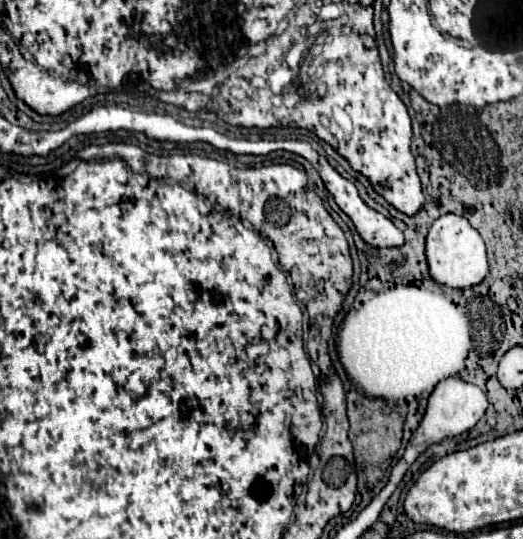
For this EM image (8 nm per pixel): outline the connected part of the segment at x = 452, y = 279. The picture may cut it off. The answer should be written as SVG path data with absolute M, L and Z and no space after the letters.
M442 215L438 217L430 231L428 231L428 269L430 277L446 287L454 289L464 289L478 285L486 273L488 273L488 263L486 263L486 249L484 241L478 235L476 229L470 227L470 223L464 217L458 215Z

